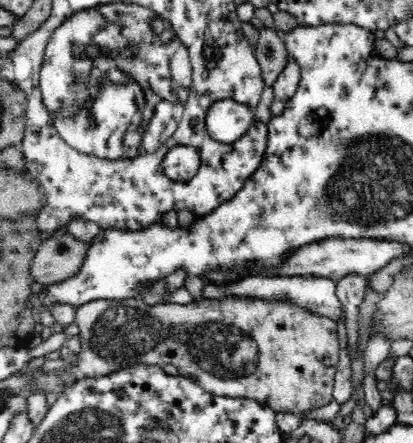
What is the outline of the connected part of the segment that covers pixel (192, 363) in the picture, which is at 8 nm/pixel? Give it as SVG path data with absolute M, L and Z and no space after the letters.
M140 298L124 301L96 299L78 305L75 311L82 346L77 354L76 369L82 377L106 375L135 363L160 366L170 363L176 367L178 375L197 383L211 394L254 399L274 413L306 413L326 407L332 401L334 375L340 357L337 322L316 316L287 301L224 299L152 306Z

